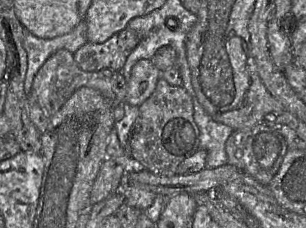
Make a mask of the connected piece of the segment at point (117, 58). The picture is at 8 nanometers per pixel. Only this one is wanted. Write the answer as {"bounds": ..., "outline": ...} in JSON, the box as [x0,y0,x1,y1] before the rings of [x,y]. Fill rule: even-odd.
{"bounds":[73,34,128,72],"outline":[[[115,34],[103,43],[86,42],[73,55],[79,68],[84,71],[110,69],[120,72],[128,53],[119,47],[118,36]]]}

